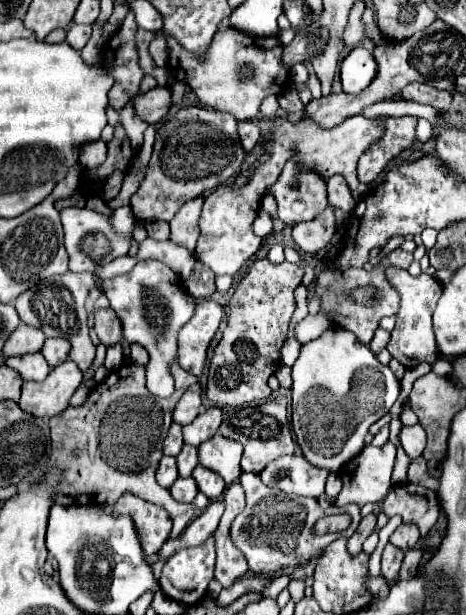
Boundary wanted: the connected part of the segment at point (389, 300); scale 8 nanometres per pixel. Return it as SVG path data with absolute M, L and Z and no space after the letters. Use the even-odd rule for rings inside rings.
M402 249L398 251L392 251L388 255L388 259L384 259L382 263L378 263L374 269L366 271L366 269L346 269L346 271L322 271L318 277L316 277L316 283L314 283L314 291L316 295L320 297L320 309L326 311L328 319L330 319L330 325L336 327L336 329L346 329L346 331L352 331L360 343L364 345L370 345L372 337L374 337L374 331L380 327L380 319L384 315L396 315L398 313L398 293L394 291L394 287L390 287L390 281L386 279L386 265L394 265L394 267L402 267L402 269L408 269L412 263L412 253L406 253ZM358 285L374 285L378 289L378 305L374 307L362 307L362 305L356 305L350 297L348 297L348 291L358 287Z

